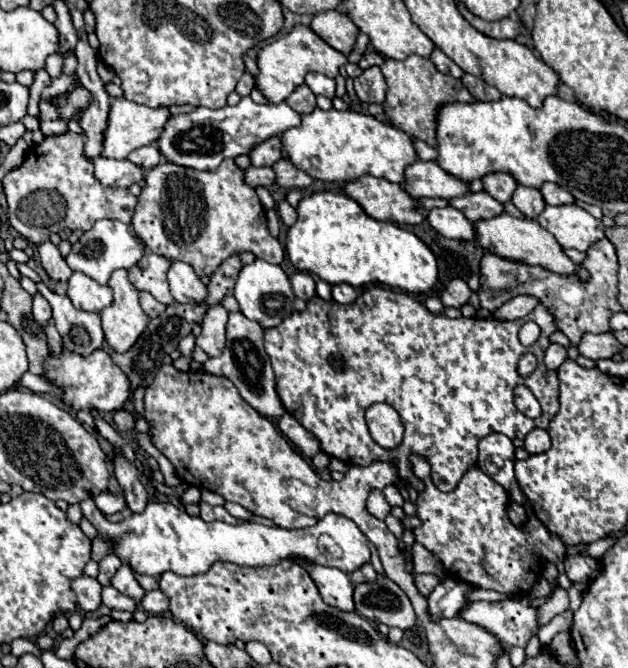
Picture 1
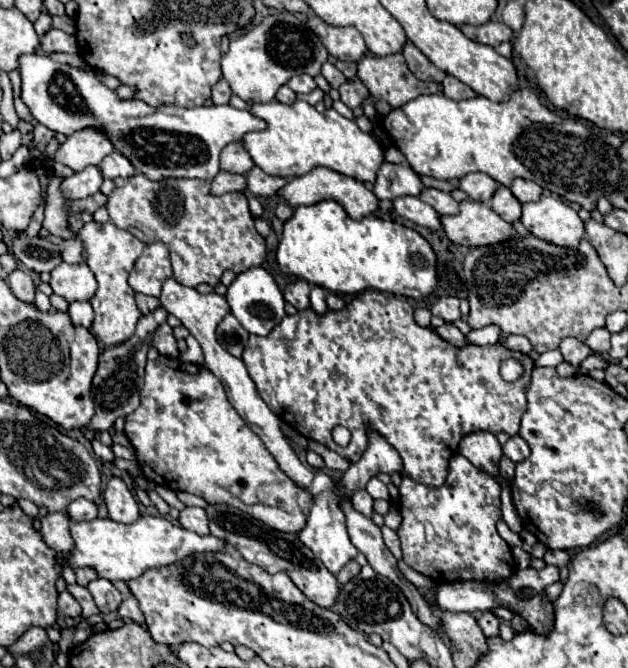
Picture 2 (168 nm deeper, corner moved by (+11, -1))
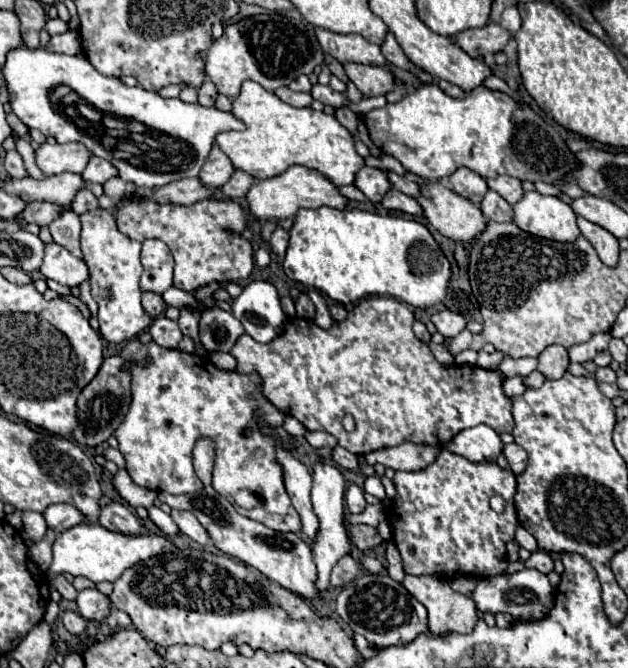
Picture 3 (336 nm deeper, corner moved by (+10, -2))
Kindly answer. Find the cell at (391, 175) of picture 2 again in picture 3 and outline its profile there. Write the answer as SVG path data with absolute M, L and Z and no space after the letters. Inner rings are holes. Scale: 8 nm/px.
M362 167L358 171L354 185L374 203L380 203L382 197L392 189L388 173L384 169L374 169L374 167Z

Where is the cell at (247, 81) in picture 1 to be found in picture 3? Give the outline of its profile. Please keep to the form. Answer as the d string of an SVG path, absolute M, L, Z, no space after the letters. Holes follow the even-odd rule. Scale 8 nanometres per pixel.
M206 79L204 85L202 85L200 91L198 91L198 103L204 105L204 107L214 107L216 97L218 97L218 89L216 89L216 85L214 85L210 79Z

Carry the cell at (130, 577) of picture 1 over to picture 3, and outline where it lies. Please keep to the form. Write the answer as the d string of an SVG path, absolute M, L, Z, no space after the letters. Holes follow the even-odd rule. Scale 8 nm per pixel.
M96 587L94 589L84 589L78 593L78 613L90 621L106 621L108 615L110 615L110 607L112 607L112 601L108 595L100 593Z

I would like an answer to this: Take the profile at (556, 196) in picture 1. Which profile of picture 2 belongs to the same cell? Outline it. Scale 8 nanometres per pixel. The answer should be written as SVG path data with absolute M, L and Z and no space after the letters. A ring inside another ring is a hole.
M523 178L513 180L509 190L513 192L513 196L519 202L533 202L533 200L539 200L539 196L541 196L541 188L529 180L523 180Z

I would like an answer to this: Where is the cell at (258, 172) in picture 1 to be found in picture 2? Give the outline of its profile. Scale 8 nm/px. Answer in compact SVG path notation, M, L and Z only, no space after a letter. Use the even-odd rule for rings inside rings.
M221 170L211 182L211 192L215 196L227 194L227 192L243 192L243 190L245 190L245 178L241 174L231 174Z

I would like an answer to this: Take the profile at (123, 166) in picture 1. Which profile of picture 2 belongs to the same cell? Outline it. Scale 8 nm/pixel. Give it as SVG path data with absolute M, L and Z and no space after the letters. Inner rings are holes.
M87 166L81 172L75 172L73 176L65 178L61 182L61 192L65 200L79 200L79 198L87 198L95 192L99 192L103 182L103 176L99 172L97 166Z

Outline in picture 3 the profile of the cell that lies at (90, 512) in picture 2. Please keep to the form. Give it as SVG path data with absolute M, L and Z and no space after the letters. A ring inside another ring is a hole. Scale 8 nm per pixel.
M56 503L44 511L44 519L46 519L50 529L54 529L56 533L62 533L62 531L82 523L84 515L80 509L76 509L70 503Z

